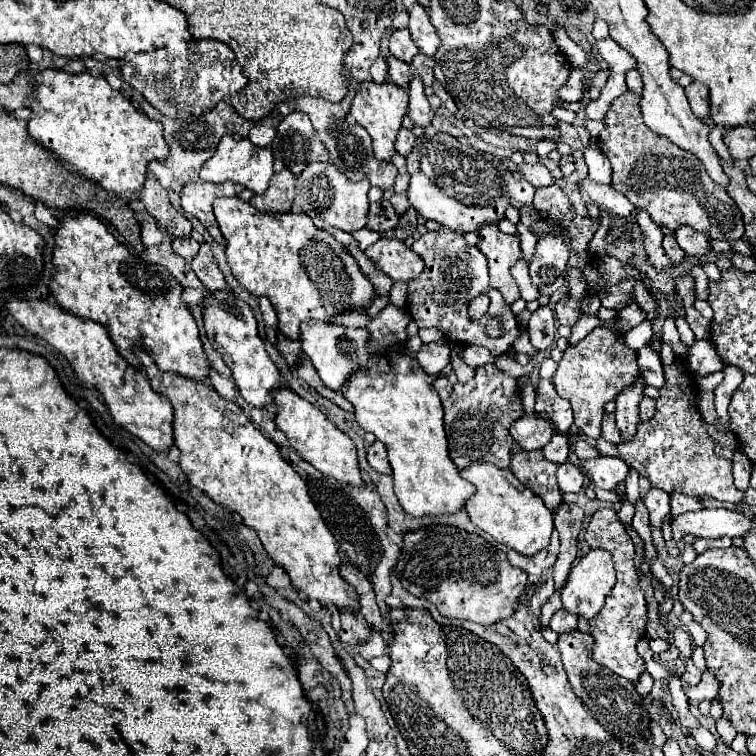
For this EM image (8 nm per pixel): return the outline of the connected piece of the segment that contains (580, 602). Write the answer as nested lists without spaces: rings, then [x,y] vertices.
[[[593,548],[577,564],[573,564],[573,568],[569,572],[569,578],[567,578],[567,584],[559,590],[561,600],[563,600],[563,608],[577,614],[577,616],[585,616],[587,620],[591,620],[603,608],[605,596],[609,594],[613,584],[615,584],[615,570],[613,570],[611,554],[603,548]]]

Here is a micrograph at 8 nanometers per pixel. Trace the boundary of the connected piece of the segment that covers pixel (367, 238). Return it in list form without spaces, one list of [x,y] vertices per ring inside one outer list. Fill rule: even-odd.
[[[363,228],[363,230],[357,230],[357,232],[351,232],[351,236],[355,238],[355,242],[357,242],[357,246],[359,246],[361,250],[365,250],[367,246],[375,244],[375,242],[381,238],[379,234],[375,234],[375,232],[367,230],[367,228]]]

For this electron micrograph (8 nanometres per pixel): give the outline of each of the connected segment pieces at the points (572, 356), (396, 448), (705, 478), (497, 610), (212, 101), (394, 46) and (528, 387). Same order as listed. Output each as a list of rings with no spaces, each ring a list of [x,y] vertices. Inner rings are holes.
[[[599,326],[591,330],[581,342],[569,346],[557,364],[553,384],[557,394],[571,402],[574,423],[589,438],[601,438],[603,406],[617,398],[621,392],[621,362],[637,362],[635,350],[625,344],[625,334],[611,332],[609,326]]]
[[[387,304],[375,318],[371,318],[367,310],[347,310],[329,318],[329,324],[363,328],[369,332],[367,352],[371,358],[367,368],[353,372],[341,386],[341,392],[353,404],[359,426],[385,444],[393,468],[395,494],[403,510],[411,516],[455,514],[465,506],[463,502],[475,494],[475,486],[459,476],[457,466],[449,458],[443,430],[443,406],[433,386],[437,376],[423,372],[415,356],[407,350],[409,336],[405,328],[409,320],[408,310],[393,304]],[[385,360],[391,360],[387,374]]]
[[[675,358],[673,364],[663,366],[665,384],[659,388],[659,398],[655,400],[655,414],[651,420],[637,426],[637,436],[633,442],[617,444],[621,458],[645,476],[651,486],[671,492],[691,494],[693,498],[711,496],[721,502],[741,504],[745,492],[735,488],[732,476],[732,462],[715,454],[715,442],[707,432],[707,424],[697,408],[697,402],[687,398],[697,398],[693,376],[683,358]]]
[[[429,524],[421,530],[405,532],[403,534],[403,548],[397,558],[397,578],[401,580],[403,588],[411,592],[413,596],[423,596],[431,600],[439,612],[447,618],[459,618],[459,620],[471,620],[477,624],[495,624],[499,620],[509,618],[515,612],[515,602],[525,590],[527,574],[519,568],[513,568],[507,560],[507,554],[487,542],[483,536],[447,526],[447,524]]]
[[[189,40],[175,46],[159,46],[157,50],[127,54],[119,60],[121,76],[127,84],[139,90],[145,100],[163,116],[189,118],[201,116],[221,100],[239,92],[247,78],[235,62],[233,50],[217,40]]]
[[[407,28],[403,30],[393,30],[389,36],[389,50],[395,58],[403,60],[403,62],[411,62],[413,56],[419,52],[419,48],[413,44],[411,34]]]
[[[527,382],[526,385],[521,390],[521,398],[525,413],[526,414],[534,413],[536,393],[535,388],[532,386],[531,382]]]

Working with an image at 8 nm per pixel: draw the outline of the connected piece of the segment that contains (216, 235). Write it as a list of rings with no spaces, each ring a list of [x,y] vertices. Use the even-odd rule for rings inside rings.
[[[199,180],[193,184],[185,184],[181,190],[181,208],[193,214],[219,246],[225,246],[225,238],[217,226],[211,204],[217,196],[237,196],[241,190],[245,190],[241,184],[231,184],[231,182],[209,184]]]

